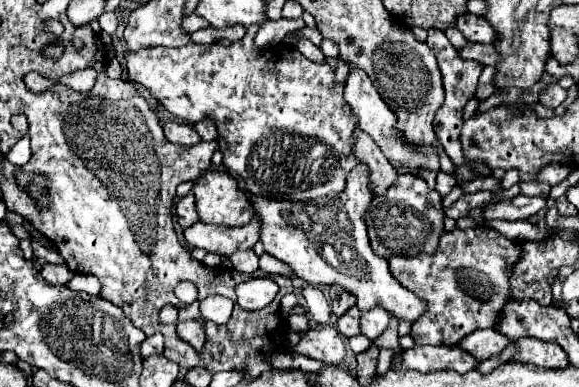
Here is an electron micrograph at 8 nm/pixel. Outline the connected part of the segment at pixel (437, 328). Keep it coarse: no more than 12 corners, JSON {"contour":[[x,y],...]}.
{"contour":[[443,232],[435,254],[389,258],[427,303],[415,344],[497,326],[519,242]]}

